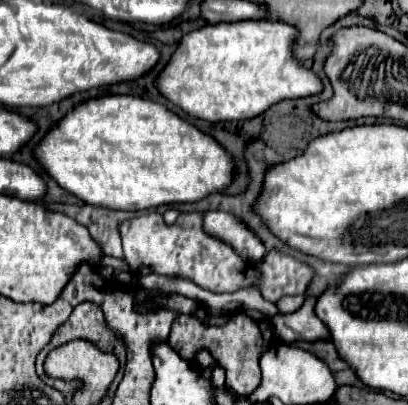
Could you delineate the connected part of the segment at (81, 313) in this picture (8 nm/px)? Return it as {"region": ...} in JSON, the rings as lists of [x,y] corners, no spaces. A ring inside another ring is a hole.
{"region":[[[83,302],[81,306],[77,306],[73,310],[73,314],[71,314],[71,340],[73,340],[73,336],[85,338],[85,340],[93,342],[95,346],[99,346],[103,352],[113,352],[119,358],[121,368],[119,368],[119,374],[113,382],[113,386],[117,386],[121,382],[123,370],[125,370],[125,358],[127,358],[125,342],[121,338],[117,338],[111,328],[107,328],[105,316],[103,316],[101,308],[97,308],[97,304]]]}

